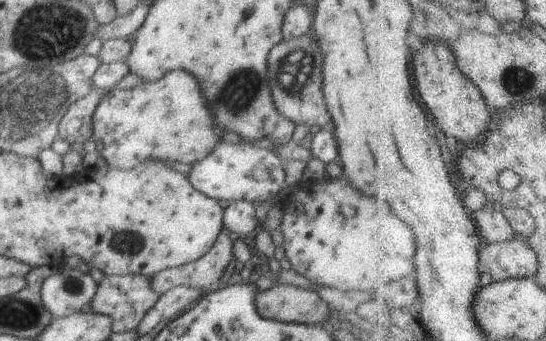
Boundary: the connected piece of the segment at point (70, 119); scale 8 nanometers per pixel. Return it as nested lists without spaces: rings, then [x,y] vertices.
[[[91,90],[79,101],[73,102],[59,123],[59,139],[81,146],[93,139],[93,113],[99,101],[110,91]]]

